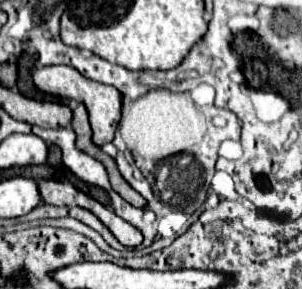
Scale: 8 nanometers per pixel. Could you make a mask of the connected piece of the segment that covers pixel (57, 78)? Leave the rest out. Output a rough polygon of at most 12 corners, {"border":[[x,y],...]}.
{"border":[[68,65],[40,67],[34,85],[86,105],[92,141],[114,139],[116,87],[86,79]]}

